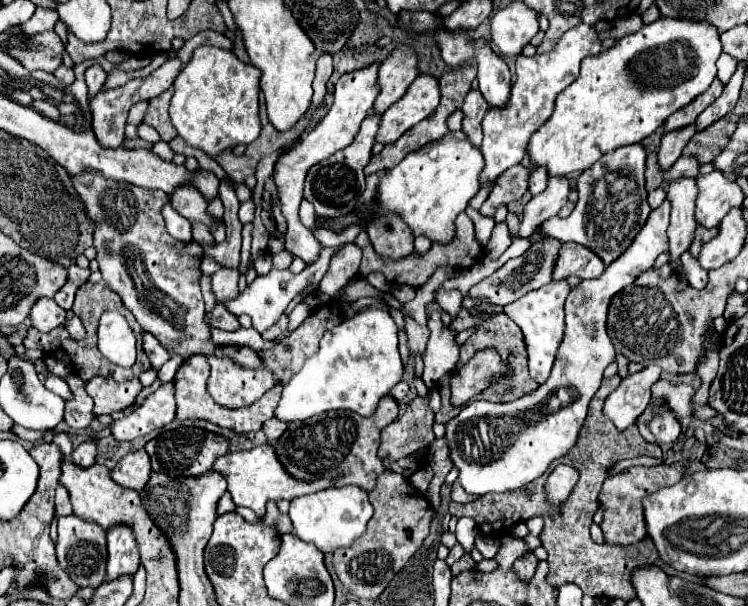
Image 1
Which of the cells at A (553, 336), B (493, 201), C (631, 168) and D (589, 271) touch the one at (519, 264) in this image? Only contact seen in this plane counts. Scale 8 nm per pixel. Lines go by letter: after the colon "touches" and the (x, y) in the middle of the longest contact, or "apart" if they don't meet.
A: touches (527, 293)
B: apart
C: touches (550, 235)
D: touches (557, 260)

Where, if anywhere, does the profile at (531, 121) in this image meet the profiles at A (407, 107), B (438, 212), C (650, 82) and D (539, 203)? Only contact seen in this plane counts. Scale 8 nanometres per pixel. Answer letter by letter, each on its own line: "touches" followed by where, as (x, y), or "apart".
A: apart
B: touches (483, 166)
C: touches (555, 101)
D: apart

